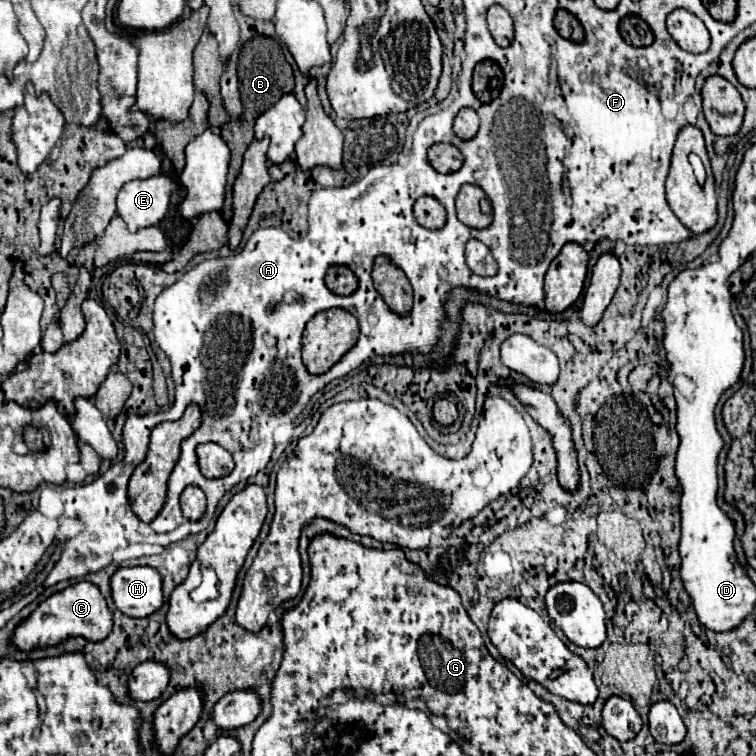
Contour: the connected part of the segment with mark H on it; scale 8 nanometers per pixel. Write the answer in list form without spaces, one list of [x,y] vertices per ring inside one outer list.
[[[118,568],[110,580],[112,598],[120,612],[130,618],[144,618],[162,608],[162,576],[156,568]]]

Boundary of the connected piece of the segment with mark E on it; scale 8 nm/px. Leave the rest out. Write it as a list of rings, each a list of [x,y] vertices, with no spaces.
[[[164,174],[146,178],[146,180],[132,180],[118,194],[118,216],[128,224],[130,232],[136,232],[148,226],[156,226],[166,216],[168,206],[170,206],[170,196],[176,188],[178,188],[176,182]]]

